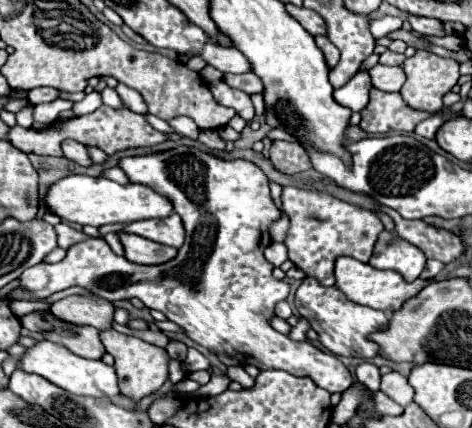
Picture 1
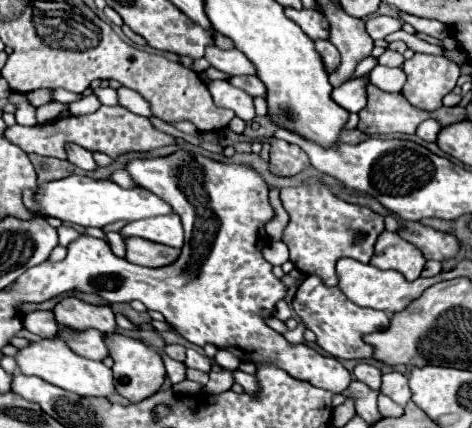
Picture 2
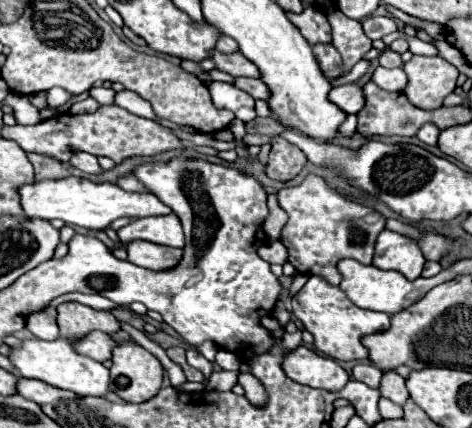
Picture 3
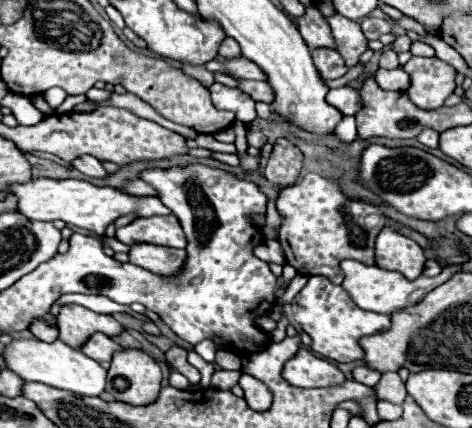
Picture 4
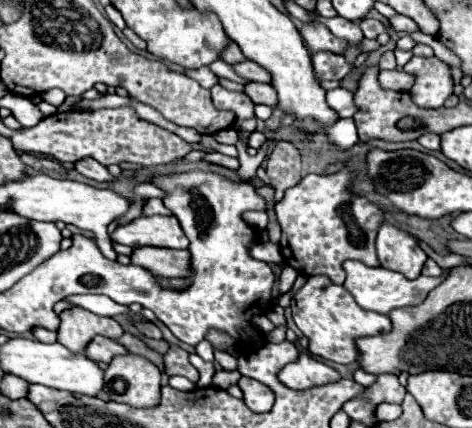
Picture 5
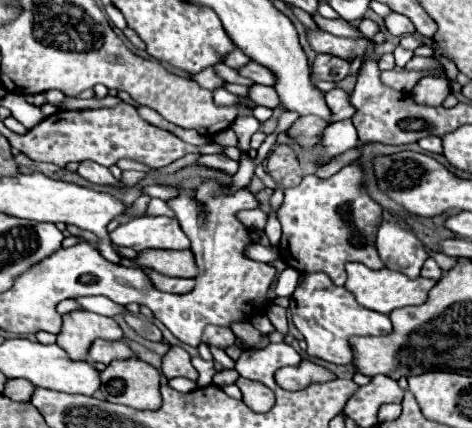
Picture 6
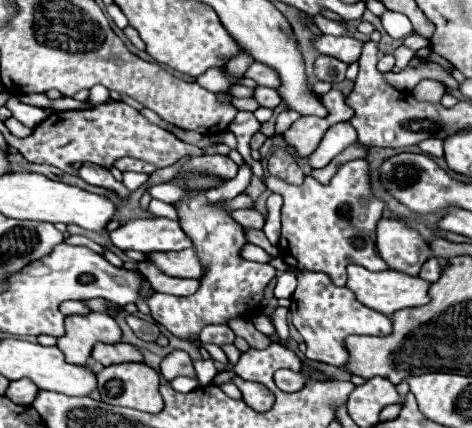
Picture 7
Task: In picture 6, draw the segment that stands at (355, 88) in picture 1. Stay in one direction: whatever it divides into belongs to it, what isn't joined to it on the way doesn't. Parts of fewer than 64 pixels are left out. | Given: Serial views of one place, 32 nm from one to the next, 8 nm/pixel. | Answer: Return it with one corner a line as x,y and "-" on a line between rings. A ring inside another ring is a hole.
334,88
334,90
326,92
326,104
328,104
328,108
332,110
332,122
352,118
354,112
356,112
356,110
352,108
350,94
344,92
344,90
340,90
340,88

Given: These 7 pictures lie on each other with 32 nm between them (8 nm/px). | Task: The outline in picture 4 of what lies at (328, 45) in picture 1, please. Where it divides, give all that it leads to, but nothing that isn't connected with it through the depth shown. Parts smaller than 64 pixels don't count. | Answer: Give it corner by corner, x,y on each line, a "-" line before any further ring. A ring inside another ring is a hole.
314,48
312,50
312,58
314,58
314,64
320,70
320,76
324,80
340,78
348,70
344,60
342,60
342,56
334,48

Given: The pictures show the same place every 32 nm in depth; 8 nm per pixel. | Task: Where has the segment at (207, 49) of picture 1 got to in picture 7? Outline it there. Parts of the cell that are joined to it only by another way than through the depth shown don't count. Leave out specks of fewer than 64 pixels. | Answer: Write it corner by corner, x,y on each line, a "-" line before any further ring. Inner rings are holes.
260,62
250,64
250,68
246,70
244,76
256,80
260,86
270,86
270,88
278,88
278,86
280,86
278,74
276,74
270,66
264,66
264,64
260,64

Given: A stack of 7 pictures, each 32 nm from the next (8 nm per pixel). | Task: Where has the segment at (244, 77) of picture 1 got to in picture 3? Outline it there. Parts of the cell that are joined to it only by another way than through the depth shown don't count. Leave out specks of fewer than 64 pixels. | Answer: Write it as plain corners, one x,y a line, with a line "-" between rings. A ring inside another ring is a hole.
234,78
234,86
248,92
252,98
262,98
268,100
268,86
262,84
260,78

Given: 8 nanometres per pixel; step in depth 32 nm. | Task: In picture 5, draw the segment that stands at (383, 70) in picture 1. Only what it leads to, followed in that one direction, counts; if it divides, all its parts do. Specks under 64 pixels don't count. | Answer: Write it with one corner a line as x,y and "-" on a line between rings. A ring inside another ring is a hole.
394,68
394,70
380,70
378,74
378,82
382,88
386,90
398,90
398,92
408,92
412,88
412,80
414,76
410,76
408,72

